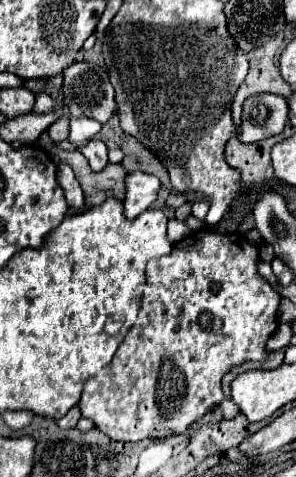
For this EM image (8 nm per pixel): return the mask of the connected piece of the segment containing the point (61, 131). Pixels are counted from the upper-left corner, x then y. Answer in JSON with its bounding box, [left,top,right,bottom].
[47,116,69,142]

